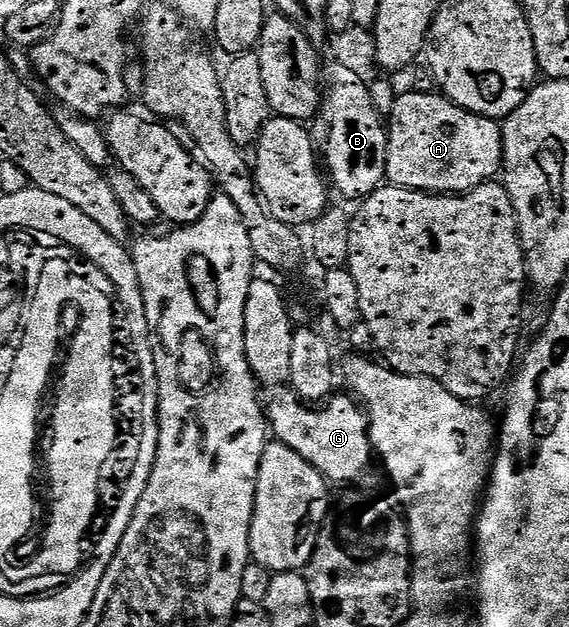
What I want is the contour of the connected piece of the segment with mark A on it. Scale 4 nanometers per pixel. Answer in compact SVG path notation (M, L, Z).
M398 93L393 111L387 115L388 144L385 177L392 185L408 190L422 190L428 194L465 194L485 182L494 181L502 173L503 140L501 126L492 118L472 114L456 106L440 93Z

